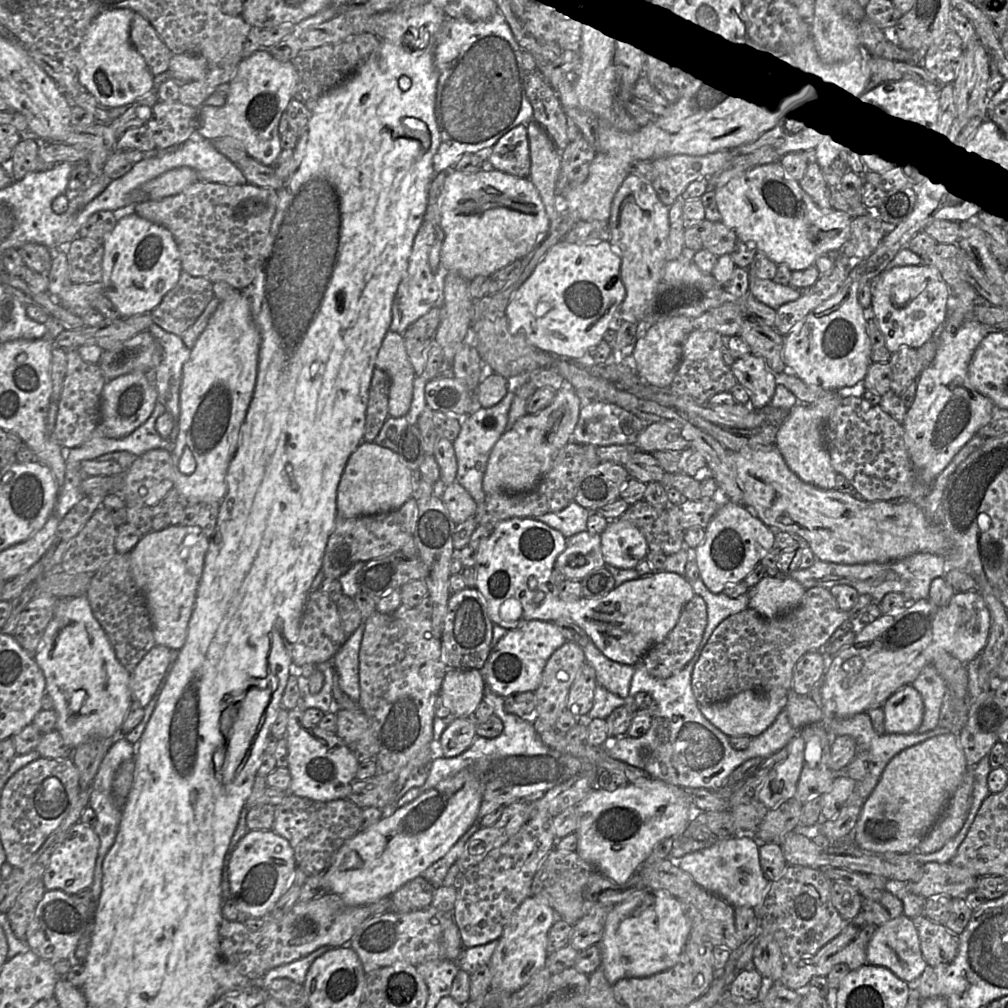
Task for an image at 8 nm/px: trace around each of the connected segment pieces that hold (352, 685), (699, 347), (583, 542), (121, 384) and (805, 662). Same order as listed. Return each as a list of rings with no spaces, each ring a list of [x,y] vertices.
[[[365,621],[352,633],[330,660],[339,675],[341,690],[353,701],[360,699],[359,653],[365,630]]]
[[[693,330],[683,344],[681,360],[670,388],[693,398],[697,403],[706,403],[716,393],[731,391],[738,382],[722,357],[726,338],[711,330]]]
[[[586,530],[567,538],[567,547],[557,558],[555,567],[560,569],[567,579],[581,581],[591,571],[600,569],[605,564],[601,550],[601,534]]]
[[[134,371],[107,380],[102,390],[101,421],[96,431],[107,438],[125,437],[148,419],[157,402],[156,387],[146,372]]]
[[[822,650],[803,654],[794,666],[792,691],[808,695],[824,674],[826,655]]]

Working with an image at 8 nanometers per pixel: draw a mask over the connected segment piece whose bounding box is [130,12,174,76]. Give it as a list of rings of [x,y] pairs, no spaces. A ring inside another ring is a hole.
[[[134,12],[130,26],[130,40],[143,56],[153,76],[169,70],[174,55],[158,35],[152,24],[140,13]]]

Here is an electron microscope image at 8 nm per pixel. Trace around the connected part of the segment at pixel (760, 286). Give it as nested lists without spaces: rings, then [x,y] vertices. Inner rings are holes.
[[[749,274],[749,292],[760,302],[777,310],[780,306],[797,300],[801,291],[775,280],[760,279]]]

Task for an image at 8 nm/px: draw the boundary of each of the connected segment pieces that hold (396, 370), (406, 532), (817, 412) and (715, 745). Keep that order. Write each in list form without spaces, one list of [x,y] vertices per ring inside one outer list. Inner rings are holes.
[[[387,331],[375,365],[386,372],[391,381],[388,400],[389,416],[406,415],[411,407],[416,375],[406,351],[403,334]]]
[[[414,496],[397,510],[375,515],[344,518],[338,516],[337,511],[336,525],[323,557],[322,571],[325,578],[339,579],[359,561],[367,562],[401,551],[403,545],[414,537],[417,517],[418,505]]]
[[[833,393],[830,396],[824,396],[816,403],[803,404],[798,402],[790,410],[786,420],[780,424],[776,436],[776,447],[790,470],[802,481],[821,489],[836,489],[837,472],[833,468],[830,454],[824,444],[823,428],[826,420],[842,398],[840,393]]]
[[[701,577],[689,582],[694,592],[707,604],[707,626],[694,657],[673,676],[659,679],[651,676],[642,664],[633,666],[612,661],[597,648],[593,641],[583,647],[583,651],[586,661],[595,670],[597,684],[627,701],[631,701],[639,692],[647,692],[658,706],[649,730],[642,737],[609,736],[601,746],[608,755],[646,771],[654,779],[683,788],[704,788],[714,791],[727,782],[729,775],[738,766],[755,757],[770,757],[785,747],[798,733],[795,733],[795,728],[791,725],[784,708],[764,732],[752,738],[747,749],[737,750],[731,746],[730,737],[701,713],[700,704],[692,690],[694,666],[716,627],[730,615],[748,608],[749,595],[747,592],[736,598],[730,598],[724,592],[715,594],[706,587]]]

